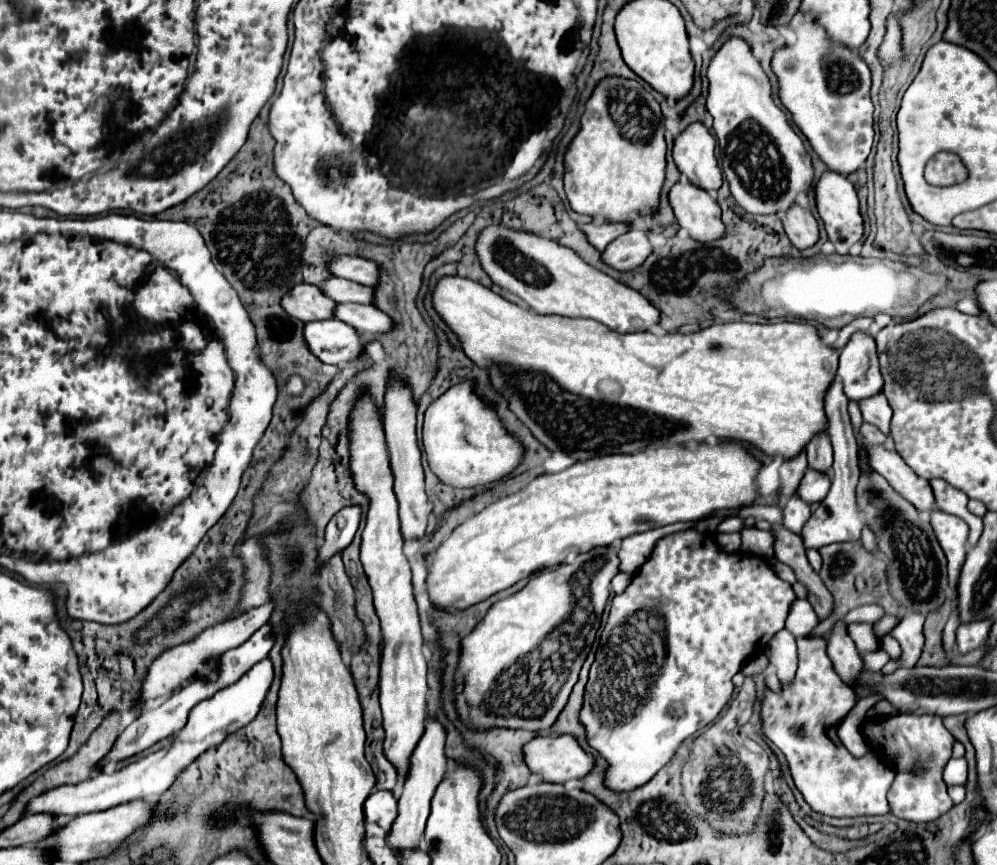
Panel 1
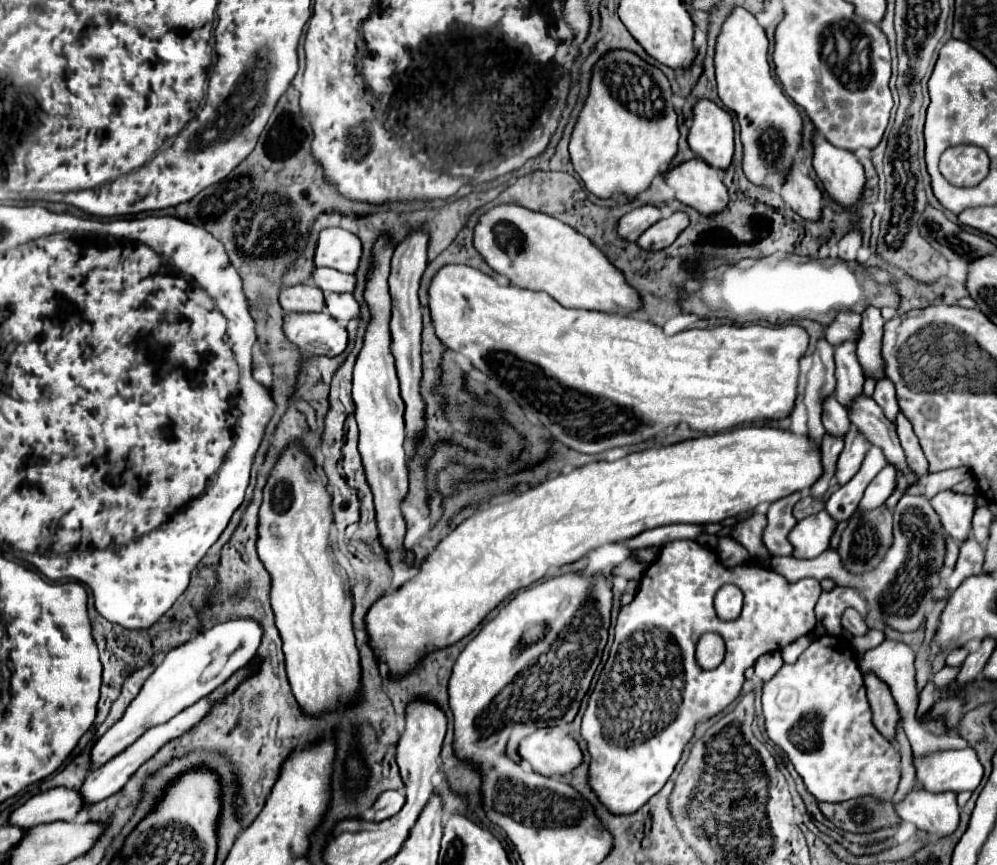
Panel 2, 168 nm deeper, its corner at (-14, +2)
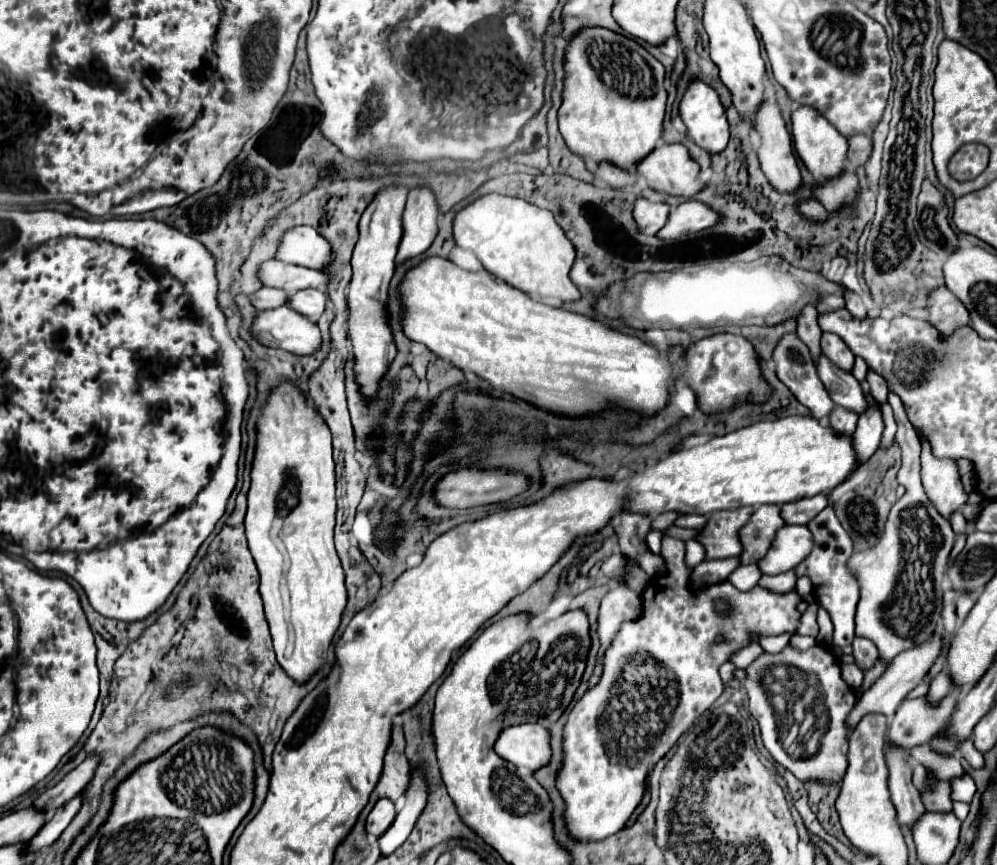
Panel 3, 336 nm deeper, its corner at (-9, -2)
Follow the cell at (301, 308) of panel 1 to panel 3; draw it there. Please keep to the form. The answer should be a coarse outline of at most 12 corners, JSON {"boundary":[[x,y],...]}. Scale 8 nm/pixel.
{"boundary":[[261,287],[249,301],[257,311],[285,305],[287,293]]}

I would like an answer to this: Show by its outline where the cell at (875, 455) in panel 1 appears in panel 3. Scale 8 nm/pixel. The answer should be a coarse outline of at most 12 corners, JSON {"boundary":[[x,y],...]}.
{"boundary":[[823,353],[817,373],[835,405],[865,411],[859,381]]}

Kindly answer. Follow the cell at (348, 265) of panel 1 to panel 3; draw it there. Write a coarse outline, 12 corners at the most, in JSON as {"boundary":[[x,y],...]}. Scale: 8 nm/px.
{"boundary":[[309,227],[287,229],[279,261],[313,269],[329,263],[329,243]]}

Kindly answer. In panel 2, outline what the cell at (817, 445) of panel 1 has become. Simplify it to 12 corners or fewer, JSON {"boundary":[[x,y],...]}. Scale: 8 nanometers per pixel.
{"boundary":[[834,401],[824,405],[822,423],[832,437],[852,427],[846,409]]}

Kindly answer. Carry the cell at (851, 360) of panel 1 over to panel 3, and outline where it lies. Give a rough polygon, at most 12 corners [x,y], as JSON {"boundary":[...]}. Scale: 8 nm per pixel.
{"boundary":[[845,289],[845,307],[857,319],[867,317],[861,297]]}

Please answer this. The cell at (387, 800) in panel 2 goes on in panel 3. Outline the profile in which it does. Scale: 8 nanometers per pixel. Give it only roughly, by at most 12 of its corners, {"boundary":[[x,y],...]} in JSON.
{"boundary":[[389,799],[375,803],[365,831],[381,837],[395,819]]}

